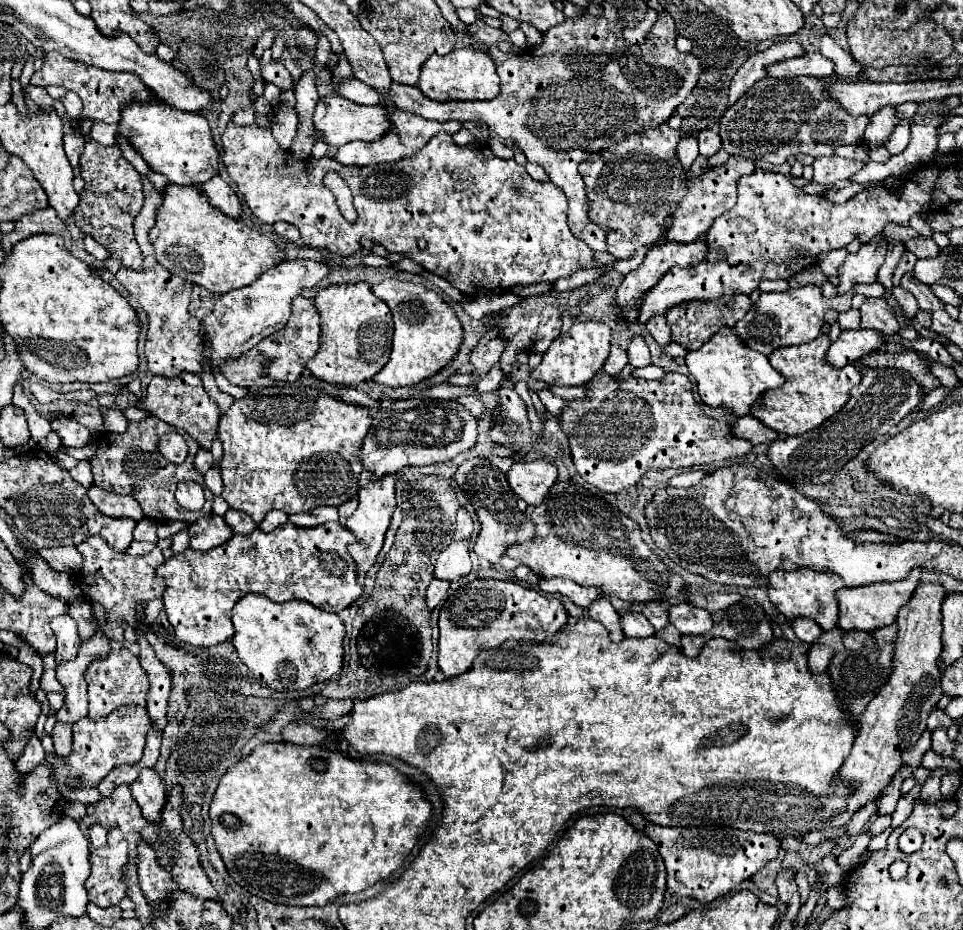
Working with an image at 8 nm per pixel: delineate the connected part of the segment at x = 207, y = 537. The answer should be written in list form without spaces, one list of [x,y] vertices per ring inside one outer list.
[[[203,516],[203,520],[197,520],[191,524],[191,542],[189,548],[197,552],[207,552],[223,542],[227,542],[233,536],[233,530],[223,522],[219,516]]]

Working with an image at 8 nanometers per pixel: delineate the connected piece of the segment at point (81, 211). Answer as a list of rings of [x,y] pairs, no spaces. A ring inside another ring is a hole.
[[[87,142],[79,164],[81,164],[81,176],[85,180],[85,186],[73,214],[75,224],[87,236],[95,238],[99,244],[109,246],[113,252],[111,258],[121,260],[121,264],[127,268],[139,270],[143,262],[143,254],[133,234],[133,220],[139,214],[145,200],[139,172],[123,158],[121,150],[115,144],[103,146],[99,142]]]

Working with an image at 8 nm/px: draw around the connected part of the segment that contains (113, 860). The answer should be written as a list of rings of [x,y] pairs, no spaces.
[[[111,828],[107,834],[107,846],[91,850],[91,876],[85,882],[89,902],[99,908],[109,908],[119,904],[127,896],[127,882],[123,868],[129,862],[127,840]]]

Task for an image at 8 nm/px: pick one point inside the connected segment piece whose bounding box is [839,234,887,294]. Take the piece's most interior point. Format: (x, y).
(861, 268)

